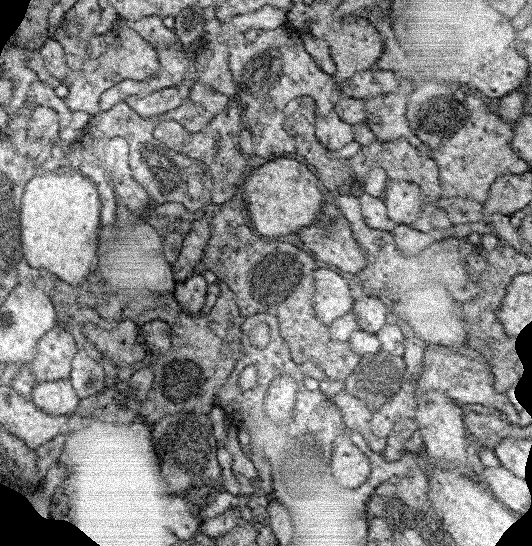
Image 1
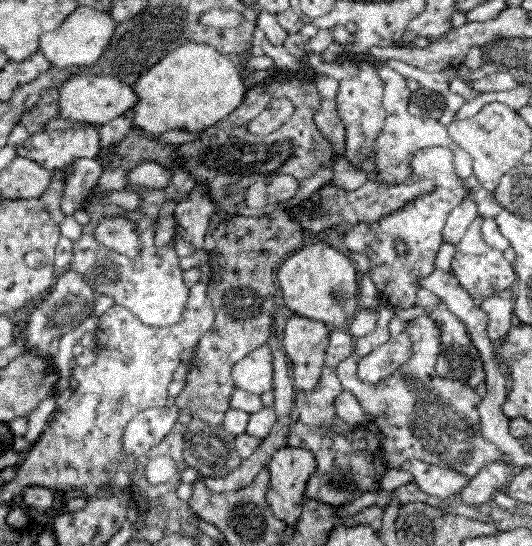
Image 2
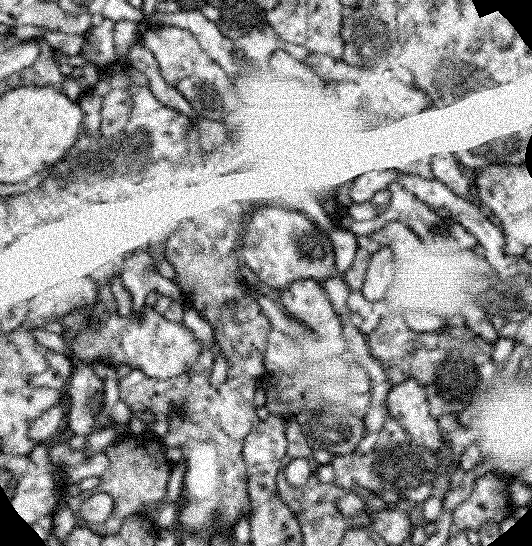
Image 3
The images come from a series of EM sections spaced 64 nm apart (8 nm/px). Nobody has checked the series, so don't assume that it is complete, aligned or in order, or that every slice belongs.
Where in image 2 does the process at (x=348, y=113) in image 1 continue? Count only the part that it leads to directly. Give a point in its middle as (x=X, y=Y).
(x=425, y=299)

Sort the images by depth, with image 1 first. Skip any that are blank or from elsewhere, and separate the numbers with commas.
1, 2, 3

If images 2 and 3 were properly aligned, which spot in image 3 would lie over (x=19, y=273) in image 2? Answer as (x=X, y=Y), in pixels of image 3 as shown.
(x=26, y=400)

